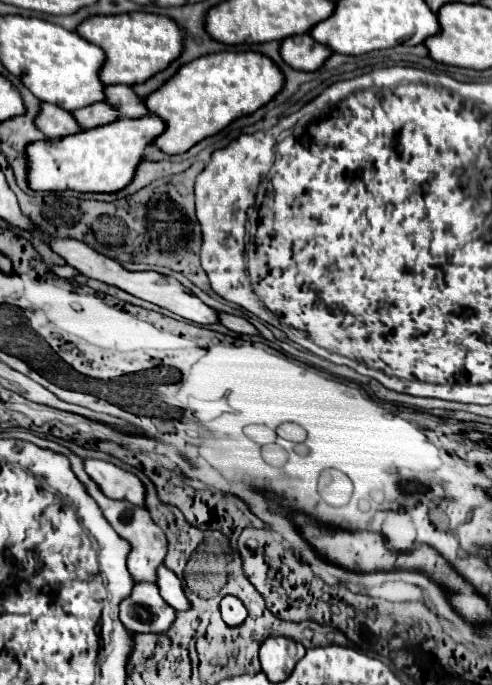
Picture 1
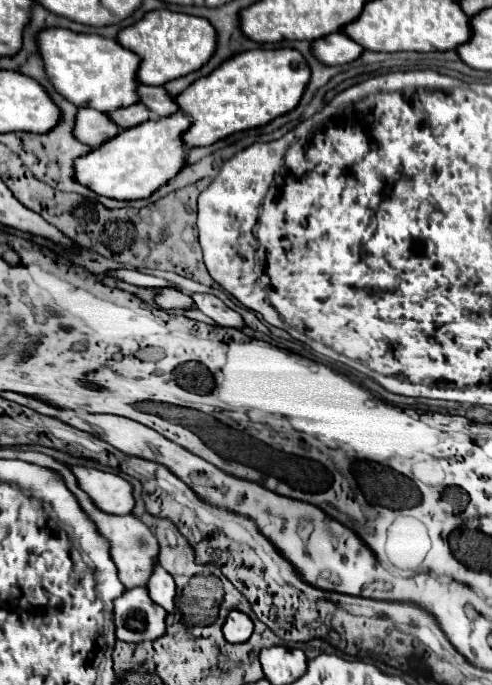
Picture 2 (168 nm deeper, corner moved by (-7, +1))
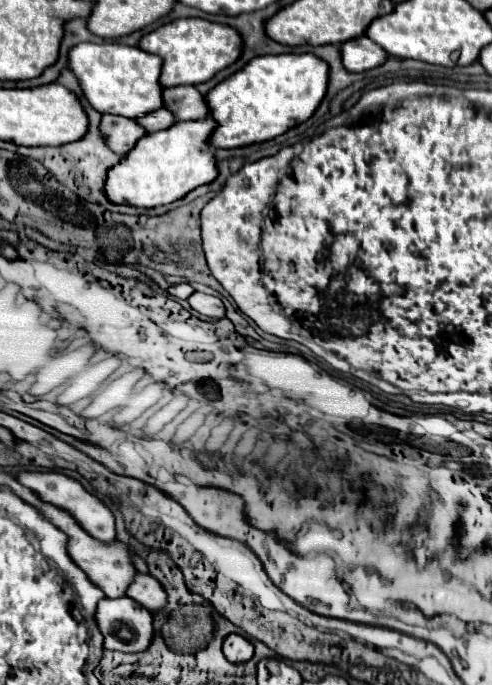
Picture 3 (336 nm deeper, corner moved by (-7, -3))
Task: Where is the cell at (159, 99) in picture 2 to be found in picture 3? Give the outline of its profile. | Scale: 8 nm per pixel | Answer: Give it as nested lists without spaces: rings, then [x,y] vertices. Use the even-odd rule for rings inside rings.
[[[191,85],[163,89],[163,105],[173,113],[175,121],[195,121],[207,117],[207,103]]]

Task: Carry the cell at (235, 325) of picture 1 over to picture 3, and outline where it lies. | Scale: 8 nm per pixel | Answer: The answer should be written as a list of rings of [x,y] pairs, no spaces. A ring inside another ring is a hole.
[[[193,293],[187,301],[197,313],[201,313],[209,319],[223,319],[225,317],[225,307],[219,297],[205,295],[205,293]]]

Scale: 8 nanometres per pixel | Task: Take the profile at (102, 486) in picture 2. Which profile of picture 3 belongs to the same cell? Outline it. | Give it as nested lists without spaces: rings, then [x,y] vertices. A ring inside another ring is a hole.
[[[21,471],[19,473],[19,481],[27,487],[31,487],[33,491],[39,493],[41,499],[51,501],[67,511],[71,511],[71,515],[79,521],[79,525],[93,537],[101,539],[101,541],[111,541],[115,539],[115,517],[113,511],[93,493],[89,493],[77,479],[67,477],[59,471]]]

